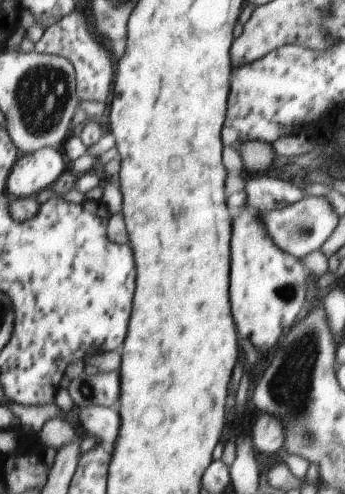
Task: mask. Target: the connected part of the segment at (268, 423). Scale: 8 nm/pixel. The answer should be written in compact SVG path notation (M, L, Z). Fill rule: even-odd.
M261 413L253 425L252 439L258 453L269 456L276 453L284 445L284 439L286 439L282 421L268 413L266 415Z

